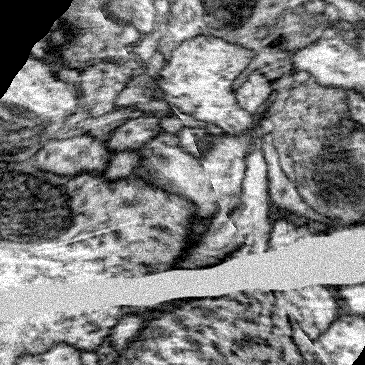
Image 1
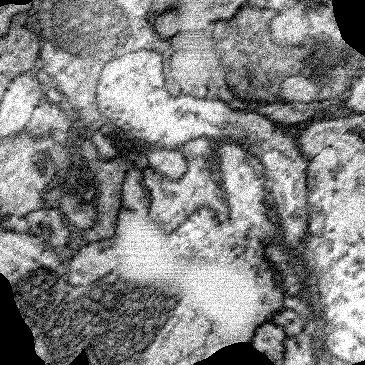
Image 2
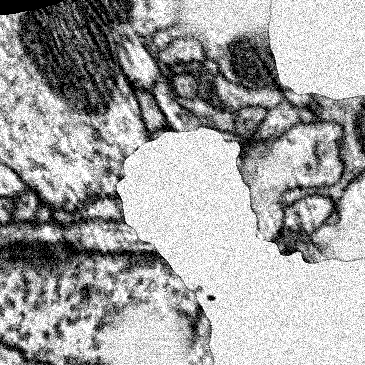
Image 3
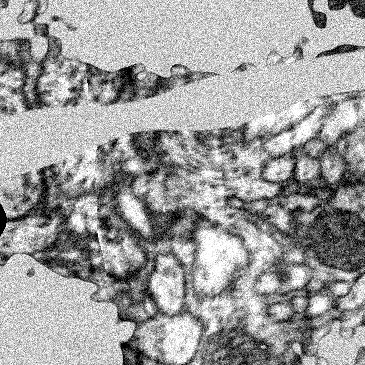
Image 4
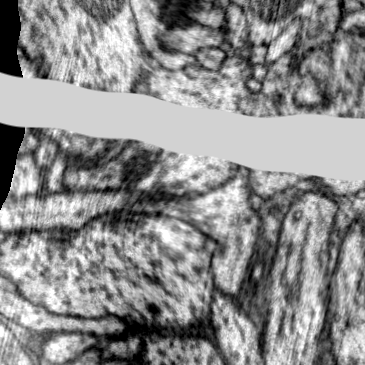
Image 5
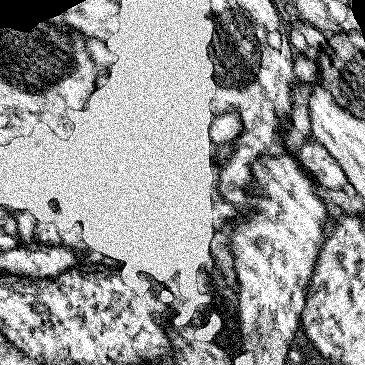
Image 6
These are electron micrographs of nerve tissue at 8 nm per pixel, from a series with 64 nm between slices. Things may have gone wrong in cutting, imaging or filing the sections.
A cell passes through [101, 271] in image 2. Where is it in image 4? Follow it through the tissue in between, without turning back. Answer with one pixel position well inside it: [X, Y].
[343, 118]

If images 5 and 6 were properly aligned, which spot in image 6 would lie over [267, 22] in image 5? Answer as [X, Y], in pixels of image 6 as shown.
[220, 85]

